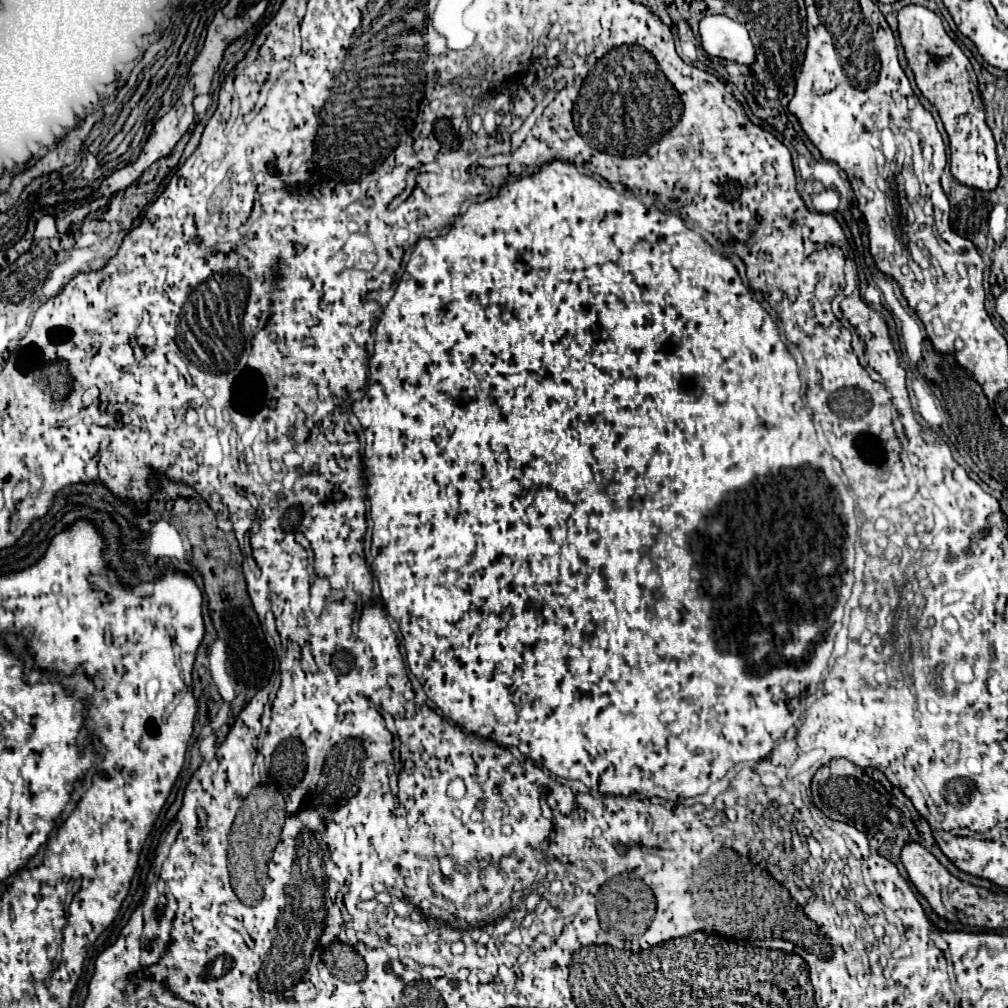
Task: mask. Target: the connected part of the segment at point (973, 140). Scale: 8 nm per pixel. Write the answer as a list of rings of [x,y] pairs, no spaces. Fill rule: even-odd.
[[[906,5],[898,13],[898,33],[910,69],[914,71],[916,85],[922,95],[938,109],[944,129],[950,139],[950,169],[952,175],[970,187],[994,189],[998,183],[996,145],[990,127],[984,121],[984,105],[978,91],[976,73],[962,53],[962,49],[948,37],[940,17],[922,7]]]

